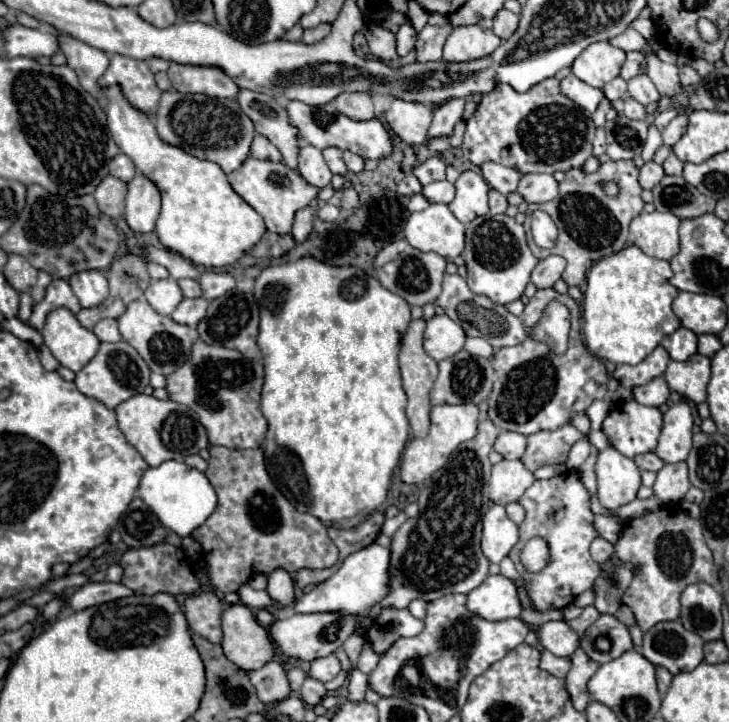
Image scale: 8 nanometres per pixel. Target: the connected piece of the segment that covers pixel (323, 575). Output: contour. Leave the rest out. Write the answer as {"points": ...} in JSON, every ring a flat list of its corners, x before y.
{"points":[[335,564,333,568,327,568,327,570,299,570,299,572,295,574,295,584,297,584,299,588,305,588,305,586,309,586,309,584,321,584,321,582,325,582,331,574,335,574,337,568,339,568,339,566]]}

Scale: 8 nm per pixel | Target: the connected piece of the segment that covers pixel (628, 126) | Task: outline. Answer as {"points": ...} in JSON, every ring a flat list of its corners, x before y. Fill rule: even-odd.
{"points":[[619,116,613,122,605,124,607,132,607,150,605,154,611,160,633,160,641,156,643,142,647,138,647,126,651,118,635,122,627,120,625,116]]}

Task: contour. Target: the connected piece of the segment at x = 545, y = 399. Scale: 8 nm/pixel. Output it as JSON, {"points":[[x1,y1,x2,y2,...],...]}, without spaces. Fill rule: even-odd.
{"points":[[553,288,537,290,525,306,521,320,533,328,541,318,545,306,551,300,563,302,571,312,569,350,563,356,555,356,545,344,527,338,523,344,511,348,499,348,491,362,497,372,493,392,489,394,489,420,499,430,513,430,519,434,533,434,539,430,557,430,567,424,577,412,585,412,587,406,607,394,607,370,601,360,587,354,581,338,581,308,569,294,559,294]]}

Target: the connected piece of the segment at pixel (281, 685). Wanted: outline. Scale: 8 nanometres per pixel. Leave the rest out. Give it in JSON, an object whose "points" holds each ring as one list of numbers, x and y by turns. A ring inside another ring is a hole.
{"points":[[273,660,267,662,259,670,251,670,249,680,253,680,253,686,257,688,257,696,265,704,279,702,279,700,287,698,291,692,283,666]]}

